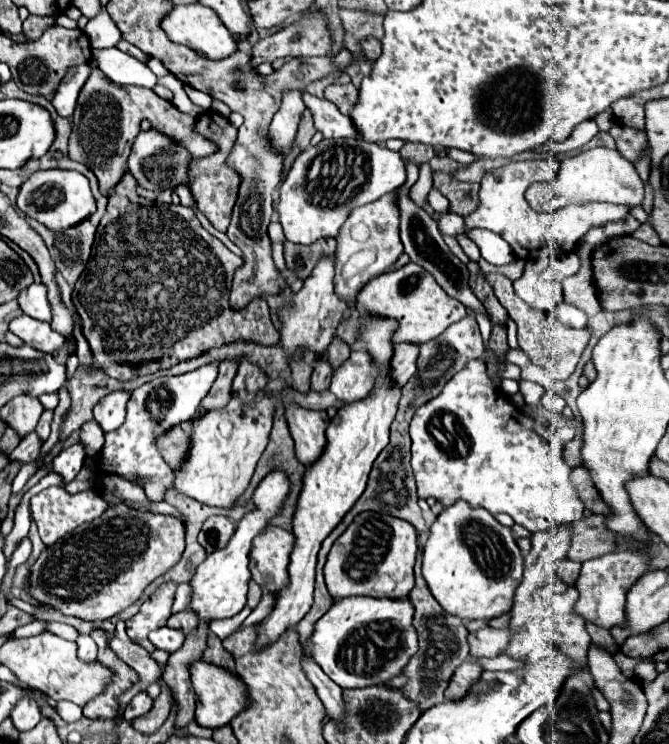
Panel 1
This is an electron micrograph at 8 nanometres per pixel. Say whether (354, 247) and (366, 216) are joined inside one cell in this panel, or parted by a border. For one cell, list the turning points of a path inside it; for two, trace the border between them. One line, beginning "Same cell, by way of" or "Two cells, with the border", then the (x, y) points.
Same cell, by way of (376, 239)

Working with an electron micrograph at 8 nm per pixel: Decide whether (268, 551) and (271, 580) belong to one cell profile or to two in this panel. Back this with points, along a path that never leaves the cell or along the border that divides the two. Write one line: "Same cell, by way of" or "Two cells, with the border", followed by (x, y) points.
Same cell, by way of (263, 566)

